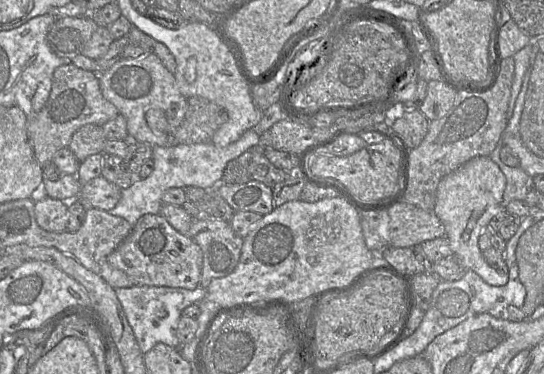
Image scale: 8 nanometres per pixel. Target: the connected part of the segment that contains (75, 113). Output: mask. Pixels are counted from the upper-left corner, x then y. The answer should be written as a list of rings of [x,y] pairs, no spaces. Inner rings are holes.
[[[64,62],[53,73],[52,88],[45,106],[34,116],[28,116],[26,131],[36,160],[41,166],[53,161],[55,153],[69,145],[73,134],[81,127],[94,124],[102,126],[119,114],[101,92],[96,72]]]

